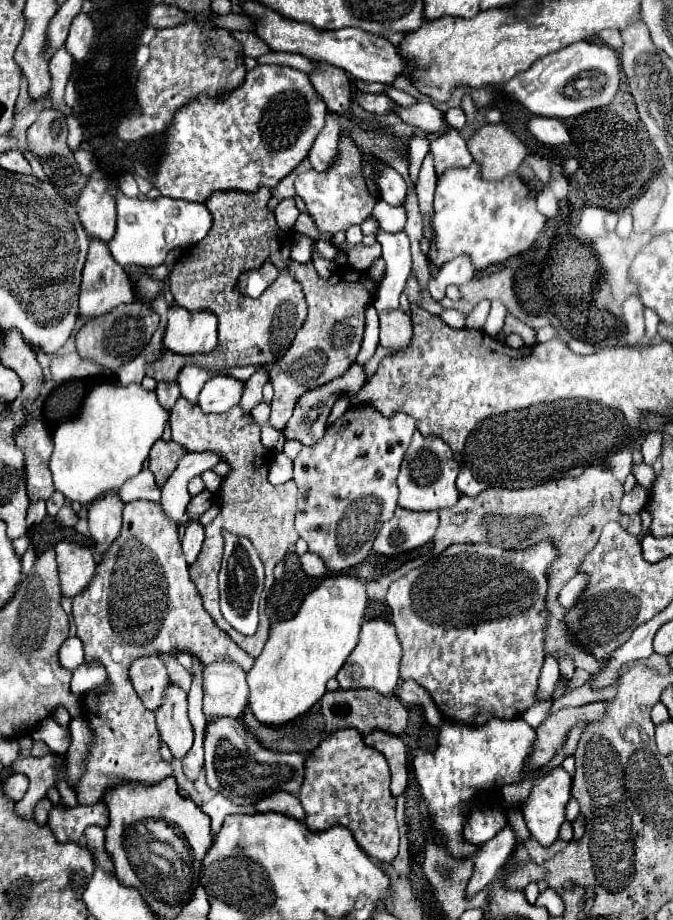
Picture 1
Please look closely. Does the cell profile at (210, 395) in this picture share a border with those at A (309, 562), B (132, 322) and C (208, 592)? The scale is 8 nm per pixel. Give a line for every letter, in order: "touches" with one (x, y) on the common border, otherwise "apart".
A: apart
B: apart
C: touches (214, 413)

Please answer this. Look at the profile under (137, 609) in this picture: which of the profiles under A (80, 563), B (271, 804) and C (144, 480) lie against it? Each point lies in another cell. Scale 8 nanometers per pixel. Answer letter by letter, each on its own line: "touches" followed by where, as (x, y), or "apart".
A: touches (88, 584)
B: apart
C: touches (143, 499)

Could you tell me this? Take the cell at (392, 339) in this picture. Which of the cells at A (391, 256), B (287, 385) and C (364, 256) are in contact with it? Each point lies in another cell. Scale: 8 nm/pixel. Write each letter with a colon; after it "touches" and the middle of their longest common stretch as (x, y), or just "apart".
A: touches (388, 310)
B: apart
C: apart

